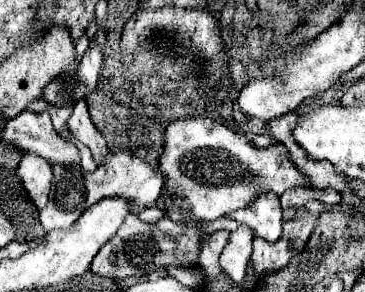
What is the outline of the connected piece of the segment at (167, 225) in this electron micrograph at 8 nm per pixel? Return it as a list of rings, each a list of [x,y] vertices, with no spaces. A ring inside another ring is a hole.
[[[163,216],[157,224],[155,224],[161,232],[167,232],[167,234],[171,234],[171,236],[177,236],[177,234],[181,234],[183,230],[181,230],[181,226],[179,224],[175,224],[173,220],[169,220],[167,216]]]

